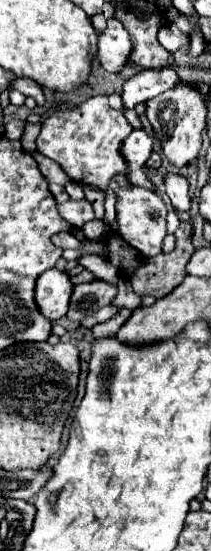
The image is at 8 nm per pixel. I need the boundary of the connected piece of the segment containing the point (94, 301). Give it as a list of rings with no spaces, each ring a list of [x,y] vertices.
[[[95,278],[93,282],[83,282],[77,284],[71,296],[71,306],[69,306],[69,320],[71,322],[81,322],[85,316],[91,316],[91,312],[97,306],[107,306],[117,294],[117,286],[105,280]]]

